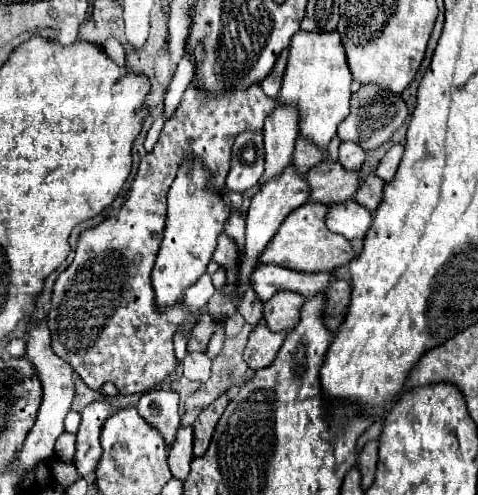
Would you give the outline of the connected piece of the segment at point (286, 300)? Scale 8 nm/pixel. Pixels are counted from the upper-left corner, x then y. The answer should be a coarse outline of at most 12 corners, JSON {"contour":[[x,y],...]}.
{"contour":[[291,290],[265,302],[263,318],[273,332],[289,332],[305,298]]}

